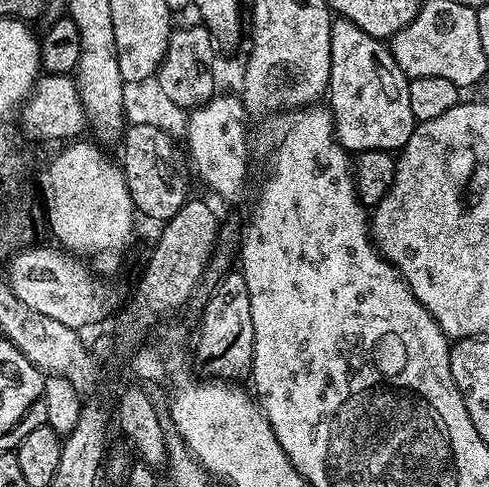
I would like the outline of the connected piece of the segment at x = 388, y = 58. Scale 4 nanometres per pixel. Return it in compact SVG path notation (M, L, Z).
M335 17L330 23L330 31L332 32L332 48L330 49L330 88L328 91L328 109L334 116L334 137L338 143L346 149L347 152L361 152L363 150L389 150L397 152L402 149L404 144L408 144L408 140L412 136L416 125L412 116L412 104L408 104L408 84L410 79L398 65L392 55L390 55L390 47L381 38L373 38L368 36L368 32L364 32L360 28L356 28L356 24L352 24L347 18Z

